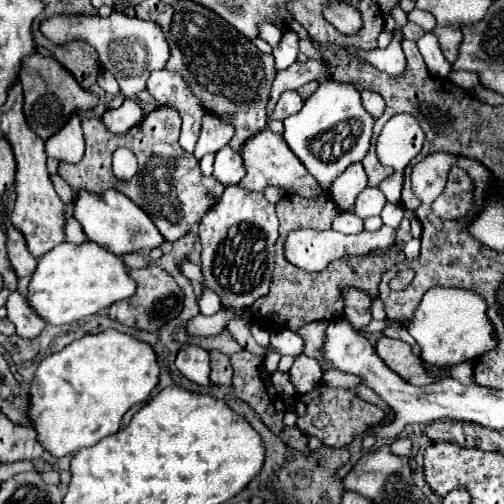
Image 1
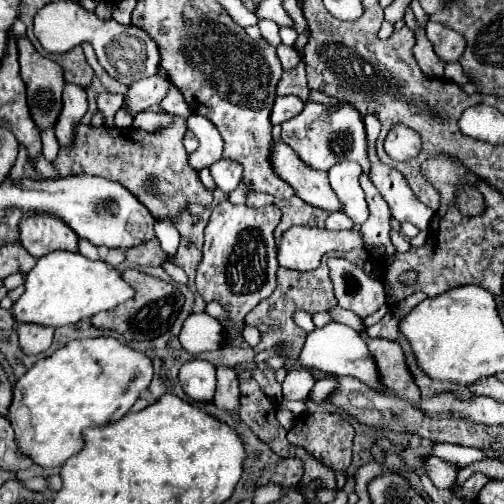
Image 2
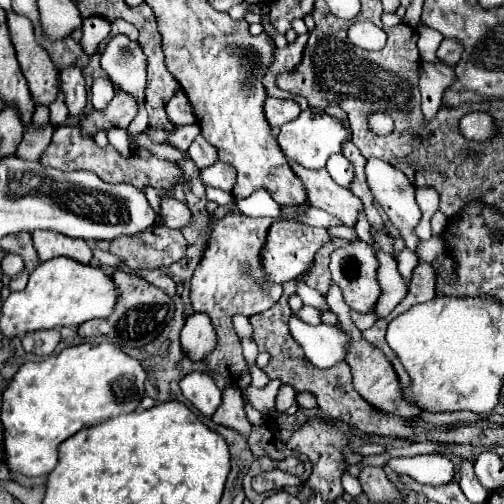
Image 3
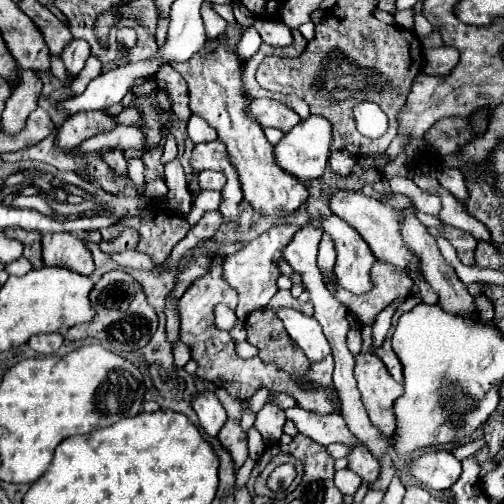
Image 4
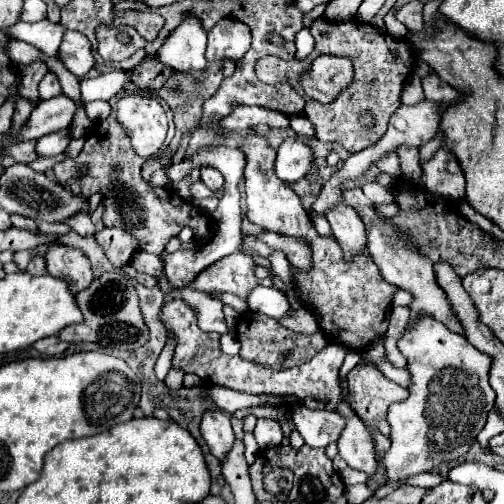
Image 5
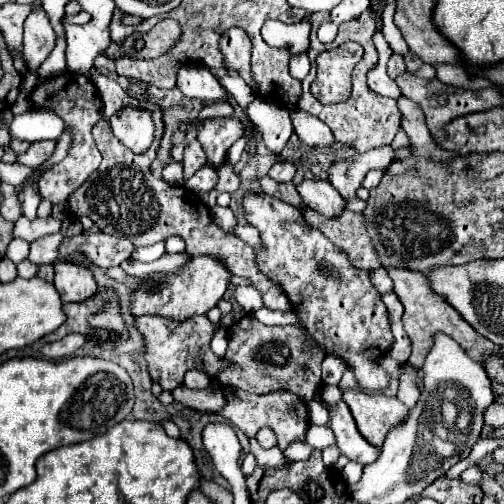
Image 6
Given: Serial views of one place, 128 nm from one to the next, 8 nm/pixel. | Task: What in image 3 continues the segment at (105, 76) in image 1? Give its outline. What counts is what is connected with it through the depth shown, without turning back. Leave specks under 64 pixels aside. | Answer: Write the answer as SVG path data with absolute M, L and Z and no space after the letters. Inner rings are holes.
M96 78L94 80L94 84L92 84L92 106L94 106L94 110L102 112L114 96L115 91L108 78ZM110 128L106 130L108 142L118 150L118 152L128 152L130 144L128 144L128 132L124 128Z

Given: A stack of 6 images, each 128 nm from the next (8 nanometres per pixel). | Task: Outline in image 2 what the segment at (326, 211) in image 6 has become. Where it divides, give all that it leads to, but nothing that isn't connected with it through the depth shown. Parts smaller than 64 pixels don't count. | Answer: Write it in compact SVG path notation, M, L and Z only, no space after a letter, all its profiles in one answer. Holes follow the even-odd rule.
M330 258L328 268L340 308L352 310L360 318L366 318L386 304L384 284L366 276L360 266L344 258Z

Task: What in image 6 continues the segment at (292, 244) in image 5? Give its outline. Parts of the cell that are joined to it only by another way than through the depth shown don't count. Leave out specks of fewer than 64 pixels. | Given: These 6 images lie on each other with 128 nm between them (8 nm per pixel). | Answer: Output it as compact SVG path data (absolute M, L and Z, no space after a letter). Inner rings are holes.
M214 206L210 212L212 212L212 220L214 220L214 224L218 224L224 232L234 234L234 230L236 230L236 218L234 218L232 210L228 210L228 208L220 208L220 206Z

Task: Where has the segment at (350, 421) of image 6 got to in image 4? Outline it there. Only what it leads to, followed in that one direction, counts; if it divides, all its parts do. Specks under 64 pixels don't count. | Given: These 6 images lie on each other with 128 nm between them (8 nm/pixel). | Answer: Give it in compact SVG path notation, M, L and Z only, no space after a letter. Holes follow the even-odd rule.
M358 446L350 452L348 456L348 468L356 472L364 484L374 484L380 474L380 464L378 460L370 454L370 450L364 450L364 446Z

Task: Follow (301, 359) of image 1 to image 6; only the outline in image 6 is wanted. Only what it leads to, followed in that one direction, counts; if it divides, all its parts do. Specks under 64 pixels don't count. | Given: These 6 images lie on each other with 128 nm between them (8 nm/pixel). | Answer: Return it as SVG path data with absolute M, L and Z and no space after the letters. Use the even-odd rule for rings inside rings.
M260 428L260 432L256 434L256 438L258 438L258 444L260 444L262 448L272 448L272 446L276 446L276 434L272 432L272 428Z

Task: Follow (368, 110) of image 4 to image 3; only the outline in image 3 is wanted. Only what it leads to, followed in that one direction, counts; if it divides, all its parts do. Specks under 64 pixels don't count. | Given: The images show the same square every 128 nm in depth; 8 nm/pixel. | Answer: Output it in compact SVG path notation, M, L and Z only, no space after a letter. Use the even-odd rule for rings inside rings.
M422 62L420 66L420 92L422 92L422 112L426 120L434 118L440 108L440 96L448 86L452 86L456 74L452 66L436 66L430 62ZM376 112L372 118L370 118L370 130L374 134L390 134L394 130L394 124L390 120L390 116L386 116L384 112Z

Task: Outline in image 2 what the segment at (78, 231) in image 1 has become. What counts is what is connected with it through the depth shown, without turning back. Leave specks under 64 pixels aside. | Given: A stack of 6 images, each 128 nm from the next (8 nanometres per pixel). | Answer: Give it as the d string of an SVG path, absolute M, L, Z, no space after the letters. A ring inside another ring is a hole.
M80 238L78 240L78 252L82 254L82 256L86 256L86 258L92 258L92 260L98 260L100 256L98 256L98 250L96 250L96 246L94 244L90 244L88 240L84 240L84 238Z

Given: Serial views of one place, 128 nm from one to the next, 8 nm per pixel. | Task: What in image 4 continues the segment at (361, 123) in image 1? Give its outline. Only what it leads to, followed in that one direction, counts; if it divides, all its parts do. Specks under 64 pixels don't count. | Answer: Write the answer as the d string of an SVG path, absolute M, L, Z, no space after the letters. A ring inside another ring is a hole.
M308 116L306 120L300 120L290 132L284 134L284 138L276 144L276 162L280 168L296 176L298 180L316 180L324 174L324 168L328 164L330 152L332 152L332 124L324 116Z

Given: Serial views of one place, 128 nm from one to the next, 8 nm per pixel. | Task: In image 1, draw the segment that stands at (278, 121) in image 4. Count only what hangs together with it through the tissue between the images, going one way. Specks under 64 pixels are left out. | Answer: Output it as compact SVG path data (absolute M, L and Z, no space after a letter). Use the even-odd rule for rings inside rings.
M286 90L280 94L280 100L274 108L274 114L272 114L272 120L284 120L288 118L290 114L296 114L300 108L302 108L304 100L300 98L300 94L296 90Z

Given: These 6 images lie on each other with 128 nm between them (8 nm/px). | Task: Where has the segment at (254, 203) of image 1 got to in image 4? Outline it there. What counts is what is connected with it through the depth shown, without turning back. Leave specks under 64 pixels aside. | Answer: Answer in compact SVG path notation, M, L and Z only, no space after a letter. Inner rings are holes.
M222 252L214 254L210 270L204 276L200 276L198 280L194 280L180 298L180 338L184 344L188 344L192 348L192 358L198 362L196 376L210 380L212 384L216 384L220 388L226 388L238 400L252 396L254 390L264 384L272 390L292 394L304 410L310 410L310 412L316 412L322 416L332 414L334 408L330 404L330 398L324 392L304 392L290 380L288 374L280 372L274 364L266 366L260 358L250 358L250 360L240 358L236 354L236 344L234 344L232 336L214 324L214 308L218 304L226 304L232 310L238 304L238 292L234 288L230 288L222 276L224 260L226 260L226 254L222 254ZM280 290L280 292L268 302L266 308L284 308L284 306L288 306L288 308L302 308L302 306L290 296L288 290Z

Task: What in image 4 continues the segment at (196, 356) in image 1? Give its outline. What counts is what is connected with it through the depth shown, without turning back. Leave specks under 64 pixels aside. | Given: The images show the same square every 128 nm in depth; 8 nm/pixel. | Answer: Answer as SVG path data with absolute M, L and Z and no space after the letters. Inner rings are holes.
M204 390L192 398L192 408L196 410L200 418L200 426L206 430L206 434L216 436L218 430L222 428L226 416L224 406L220 404L218 396L214 390Z

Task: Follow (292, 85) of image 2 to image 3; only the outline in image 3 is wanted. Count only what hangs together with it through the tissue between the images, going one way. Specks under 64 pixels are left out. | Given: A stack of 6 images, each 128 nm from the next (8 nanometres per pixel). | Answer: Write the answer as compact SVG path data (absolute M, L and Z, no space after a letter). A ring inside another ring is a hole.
M309 34L298 35L298 38L284 50L276 50L276 56L274 56L274 64L268 68L266 76L264 76L264 86L266 86L266 92L268 96L274 96L274 98L294 98L300 108L308 108L308 100L302 98L302 96L292 96L290 92L284 92L280 88L276 88L276 78L284 72L290 72L292 68L296 68L300 62L302 62L302 56L304 48L306 46L306 40L308 40Z

